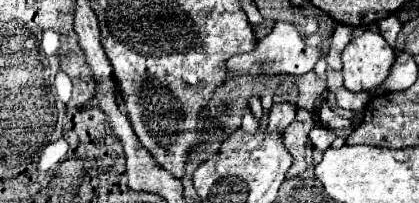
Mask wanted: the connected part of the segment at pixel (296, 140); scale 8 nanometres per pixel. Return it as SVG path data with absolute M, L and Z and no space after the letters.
M298 109L296 111L296 119L286 127L284 131L284 147L288 149L288 153L294 157L294 163L290 167L290 171L286 173L286 179L298 177L300 173L304 173L306 169L306 161L304 161L304 149L306 149L306 141L308 141L308 133L314 127L314 119L306 109Z

